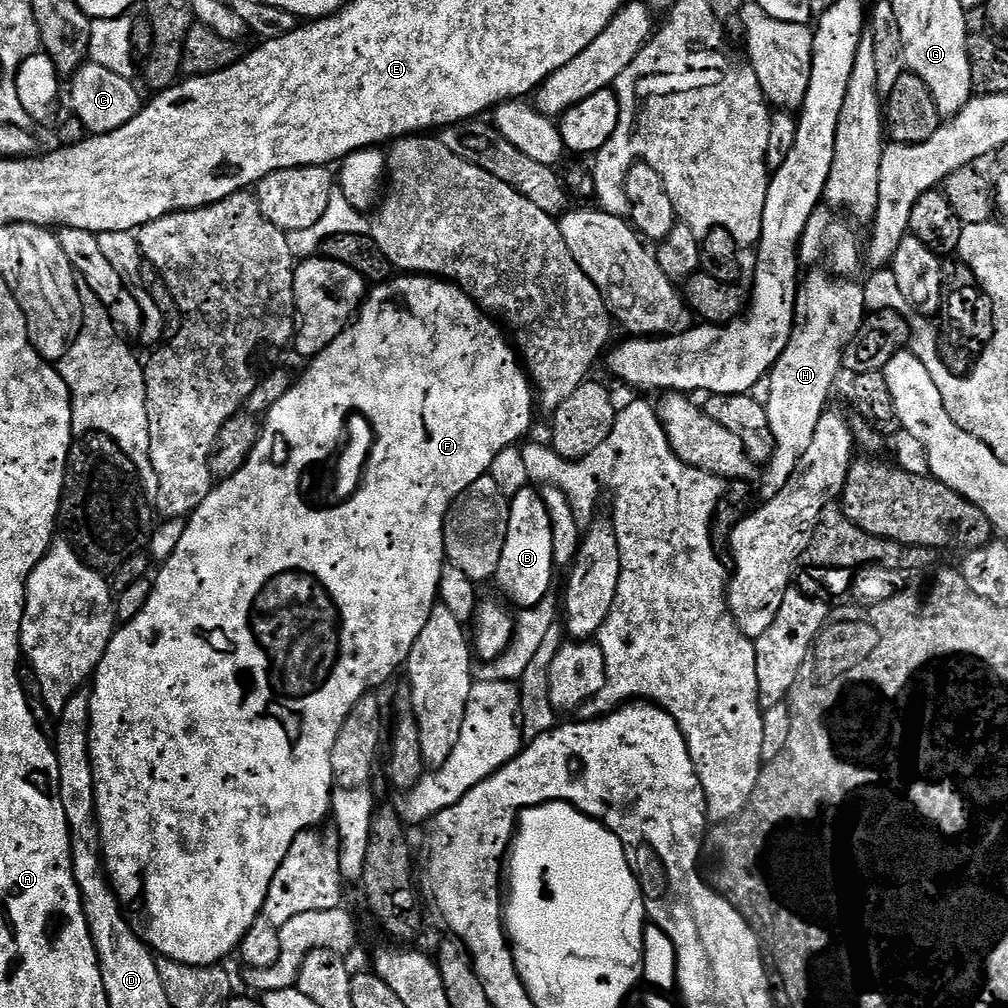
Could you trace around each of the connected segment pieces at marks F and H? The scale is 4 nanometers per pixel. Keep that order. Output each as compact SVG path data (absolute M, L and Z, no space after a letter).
M404 274L393 278L384 284L377 284L365 295L364 303L353 319L345 328L344 333L326 350L311 357L308 369L293 383L285 395L275 402L262 420L260 437L250 454L250 458L229 480L221 480L213 487L212 493L204 499L195 512L187 517L185 533L179 539L178 546L170 554L167 561L159 565L160 573L152 580L152 593L142 610L131 621L117 627L112 634L112 640L106 646L106 654L102 654L102 662L96 668L96 675L90 684L90 758L94 770L94 798L96 799L96 817L100 827L100 839L104 841L104 867L107 878L117 899L123 905L123 912L128 917L128 925L138 934L143 944L147 944L157 957L173 960L179 964L190 966L216 966L221 963L223 956L237 951L250 926L261 919L266 894L270 890L270 882L282 862L286 858L286 850L298 838L298 834L315 829L325 819L329 819L332 810L332 793L334 781L330 754L334 750L334 738L338 738L338 730L342 730L342 722L346 722L346 714L354 710L354 706L363 696L369 695L379 684L384 684L396 671L403 669L408 663L408 655L418 642L418 634L426 626L426 618L434 610L440 595L442 570L446 563L444 555L444 519L450 510L453 500L457 500L478 478L488 475L490 466L502 450L519 445L525 439L524 435L532 428L532 404L534 408L534 385L518 355L517 349L510 343L509 337L502 331L501 325L489 313L485 312L475 300L469 298L456 284L423 274Z
M812 270L809 276L807 273L803 277L796 294L798 330L793 332L766 380L766 411L776 449L763 469L765 497L778 494L778 490L786 486L806 450L810 450L818 418L822 418L829 407L828 395L836 384L836 375L842 372L846 346L850 346L854 334L858 334L866 315L863 283L820 271L824 270Z

